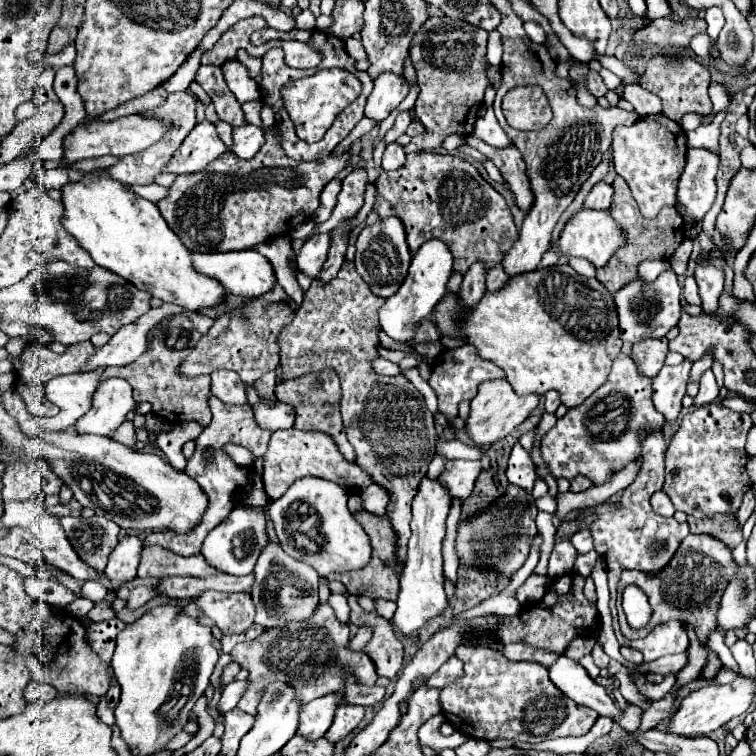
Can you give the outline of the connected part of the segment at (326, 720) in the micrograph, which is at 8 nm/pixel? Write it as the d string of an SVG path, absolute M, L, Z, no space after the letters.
M322 696L322 698L316 698L308 704L304 704L304 708L300 710L296 734L306 740L322 738L332 724L334 712L338 708L336 706L338 700L340 700L340 696Z

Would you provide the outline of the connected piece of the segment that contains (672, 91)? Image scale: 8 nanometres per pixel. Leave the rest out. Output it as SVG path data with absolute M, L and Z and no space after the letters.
M652 56L648 60L648 66L640 78L640 86L648 92L660 96L662 100L662 114L668 116L674 122L680 122L680 118L686 112L696 112L702 116L712 114L712 102L708 98L708 84L710 84L710 70L700 64L698 60L690 56Z

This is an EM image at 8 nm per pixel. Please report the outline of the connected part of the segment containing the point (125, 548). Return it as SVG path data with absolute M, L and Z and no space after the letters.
M124 536L118 546L112 550L108 566L106 566L106 578L110 580L110 592L116 592L124 582L130 582L136 578L136 568L140 560L140 548L142 542L136 536Z

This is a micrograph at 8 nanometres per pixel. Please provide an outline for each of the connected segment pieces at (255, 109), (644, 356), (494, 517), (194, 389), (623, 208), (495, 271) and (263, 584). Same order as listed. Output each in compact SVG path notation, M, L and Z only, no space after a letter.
M254 100L254 102L246 102L246 104L242 104L242 110L244 110L245 118L249 124L266 127L263 125L260 118L261 106L261 100Z
M666 338L636 342L632 346L632 360L638 368L638 374L654 378L660 372L660 368L664 366L666 352L668 352L668 340Z
M508 486L506 494L488 508L488 512L478 514L476 518L462 522L458 526L456 538L456 554L462 564L476 564L484 568L496 568L498 572L512 576L528 558L530 544L536 536L536 514L538 508L534 506L534 498L530 492Z
M176 314L160 322L156 328L150 330L148 350L132 364L124 368L106 368L100 376L100 382L108 378L124 378L132 384L134 400L136 402L150 402L152 412L160 416L166 422L198 422L202 428L210 424L210 408L208 408L208 394L210 394L210 375L202 375L196 378L182 378L178 374L180 360L188 354L188 350L174 350L178 348L178 342L196 344L200 340L200 334L196 332L194 324L184 316Z
M616 176L612 186L614 186L614 202L612 202L610 214L626 230L628 244L624 248L620 248L620 252L616 252L616 256L612 256L612 260L604 268L598 268L598 272L596 272L596 280L600 280L608 288L608 292L616 292L624 284L628 284L628 280L632 280L632 276L636 274L636 268L640 262L644 262L644 260L668 260L676 252L680 242L684 240L684 220L676 212L675 207L662 208L654 220L646 220L640 214L638 204L630 194L628 184L620 176Z
M492 268L492 270L488 270L488 274L486 274L486 292L500 290L500 286L504 286L506 280L508 278L504 276L504 268Z
M268 538L268 544L262 548L262 554L254 566L254 586L252 586L252 600L256 604L256 618L254 622L264 628L282 626L290 620L306 620L314 610L318 600L318 572L302 562L286 554L276 538Z

